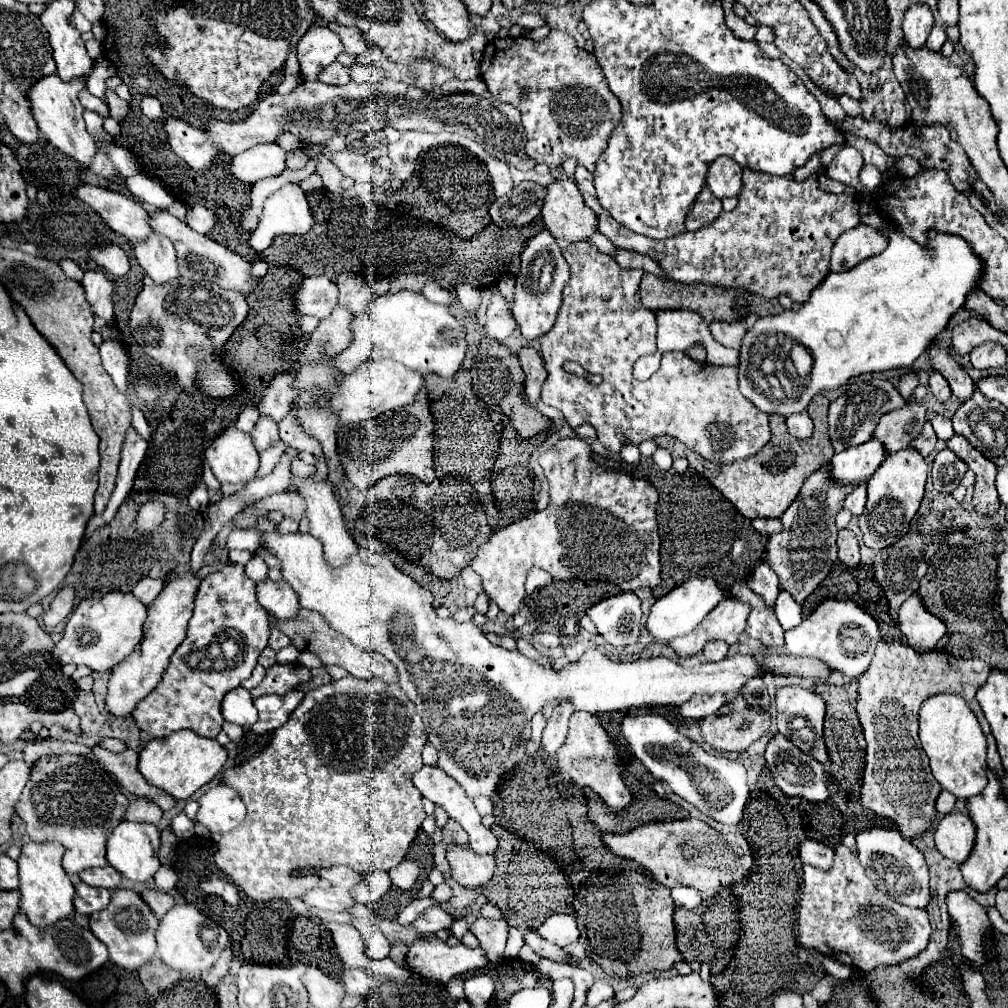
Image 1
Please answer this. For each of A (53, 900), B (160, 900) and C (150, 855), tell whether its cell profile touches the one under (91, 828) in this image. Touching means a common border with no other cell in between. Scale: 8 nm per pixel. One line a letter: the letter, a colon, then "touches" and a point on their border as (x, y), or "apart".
A: touches (63, 854)
B: apart
C: touches (107, 840)

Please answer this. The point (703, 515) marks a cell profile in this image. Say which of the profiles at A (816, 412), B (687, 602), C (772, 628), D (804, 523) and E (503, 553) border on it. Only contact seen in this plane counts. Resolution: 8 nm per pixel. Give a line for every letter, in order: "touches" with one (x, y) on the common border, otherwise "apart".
A: touches (721, 493)
B: touches (697, 576)
C: touches (735, 582)
D: touches (765, 547)
E: touches (657, 525)

